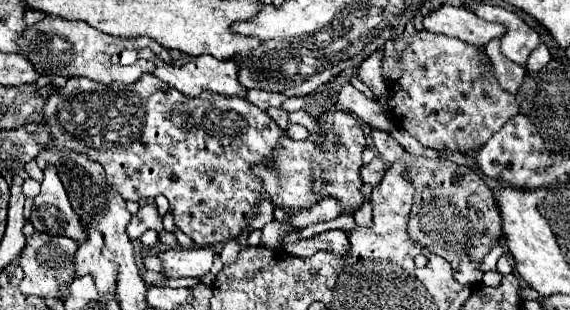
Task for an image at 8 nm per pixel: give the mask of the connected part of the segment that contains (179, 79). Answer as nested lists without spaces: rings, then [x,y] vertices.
[[[144,48],[144,50],[124,50],[124,52],[116,54],[116,56],[112,56],[112,62],[114,62],[114,64],[134,64],[134,62],[138,60],[138,56],[140,56],[140,58],[146,58],[146,60],[152,60],[152,62],[156,64],[156,72],[154,72],[154,74],[156,74],[162,82],[166,82],[168,86],[180,90],[180,92],[182,92],[184,96],[188,96],[188,98],[196,98],[196,96],[200,96],[204,90],[208,90],[208,92],[212,92],[212,94],[228,96],[228,98],[234,98],[234,96],[246,98],[246,94],[248,94],[248,90],[246,90],[246,88],[240,84],[240,80],[238,80],[238,70],[236,70],[236,62],[234,62],[234,60],[224,60],[224,62],[220,62],[220,60],[216,60],[214,56],[202,54],[200,58],[192,58],[192,60],[190,60],[188,64],[184,64],[184,66],[174,66],[174,64],[160,62],[148,48]]]

